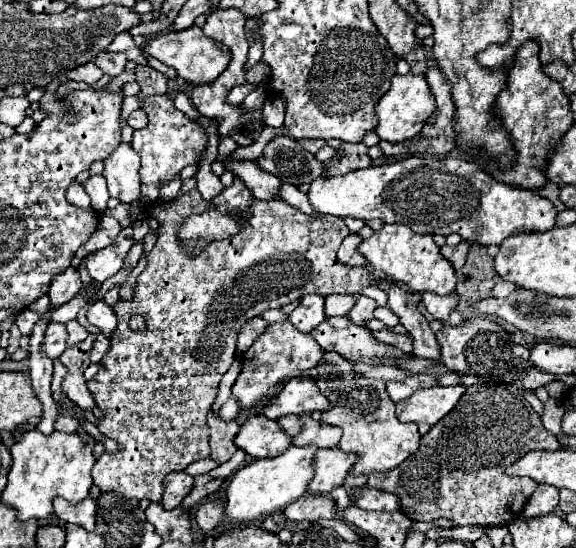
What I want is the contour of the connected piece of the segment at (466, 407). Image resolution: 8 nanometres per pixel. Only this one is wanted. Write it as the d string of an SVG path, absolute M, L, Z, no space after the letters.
M476 383L466 387L456 407L442 421L432 425L432 429L422 437L416 453L412 453L404 463L388 473L372 473L372 477L366 481L366 487L394 493L400 499L404 515L412 521L436 521L444 517L450 519L454 527L510 525L522 515L524 505L536 491L538 483L526 477L510 477L506 473L506 467L510 467L512 461L518 461L526 453L538 449L558 451L560 443L556 437L552 437L552 433L544 429L538 413L532 411L522 391L510 383Z

